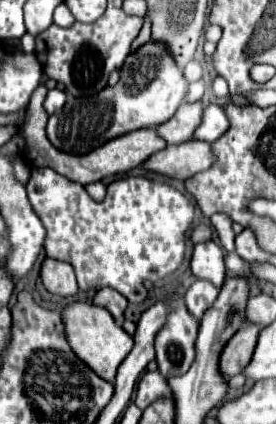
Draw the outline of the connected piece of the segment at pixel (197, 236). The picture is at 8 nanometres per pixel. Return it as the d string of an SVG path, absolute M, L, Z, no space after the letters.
M199 224L191 232L191 242L207 242L211 238L213 238L213 232L211 232L211 226L207 224Z

